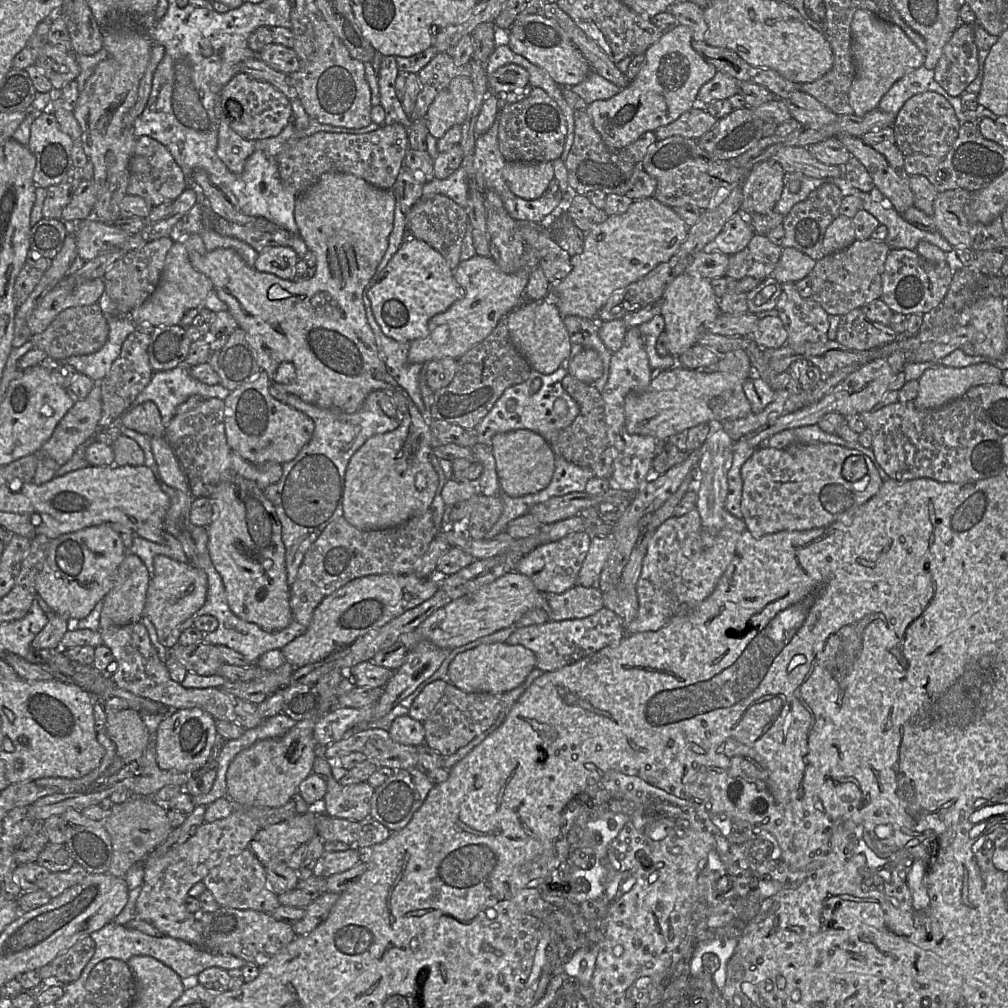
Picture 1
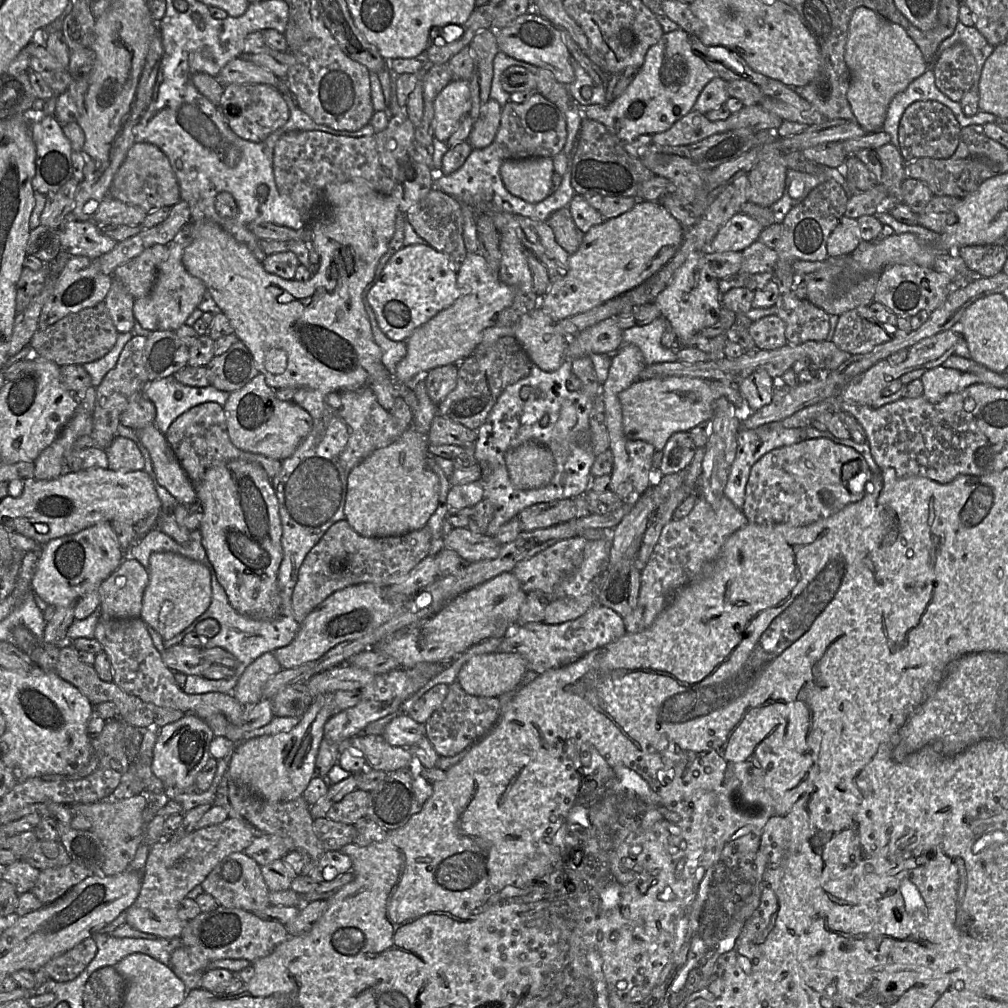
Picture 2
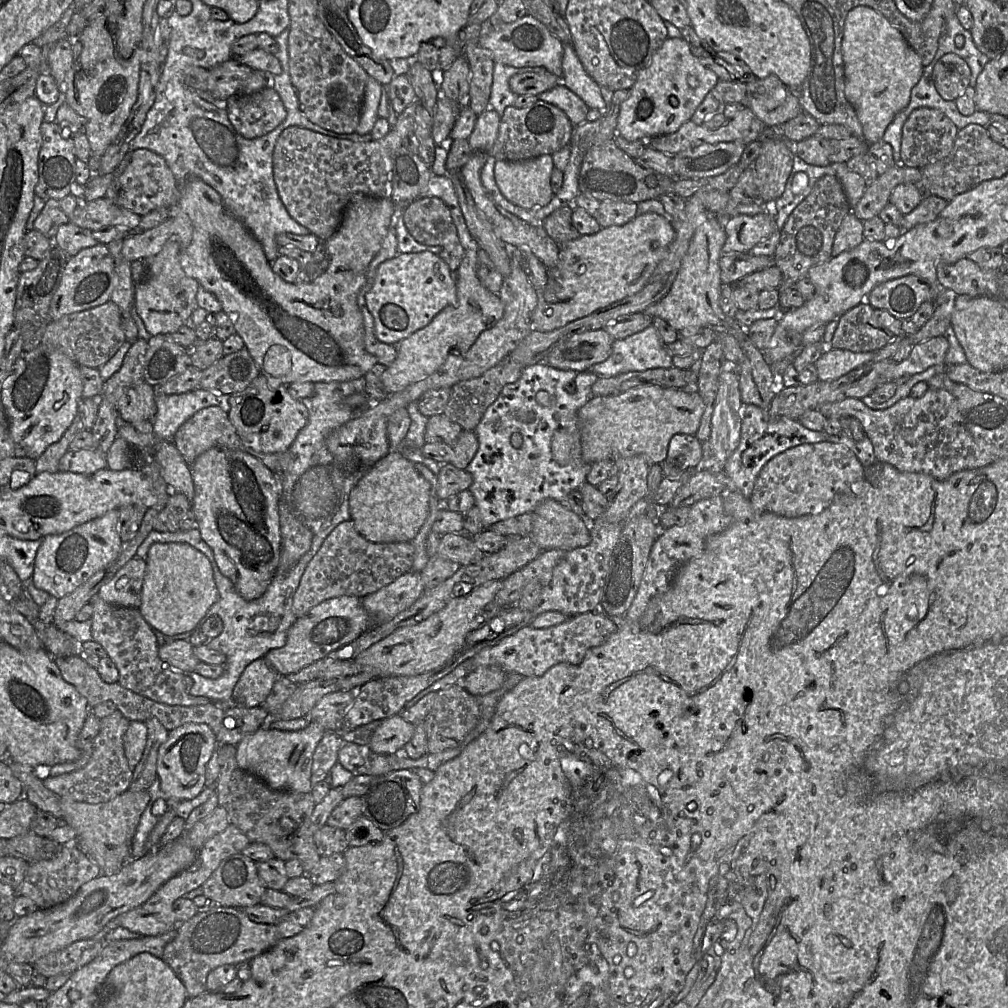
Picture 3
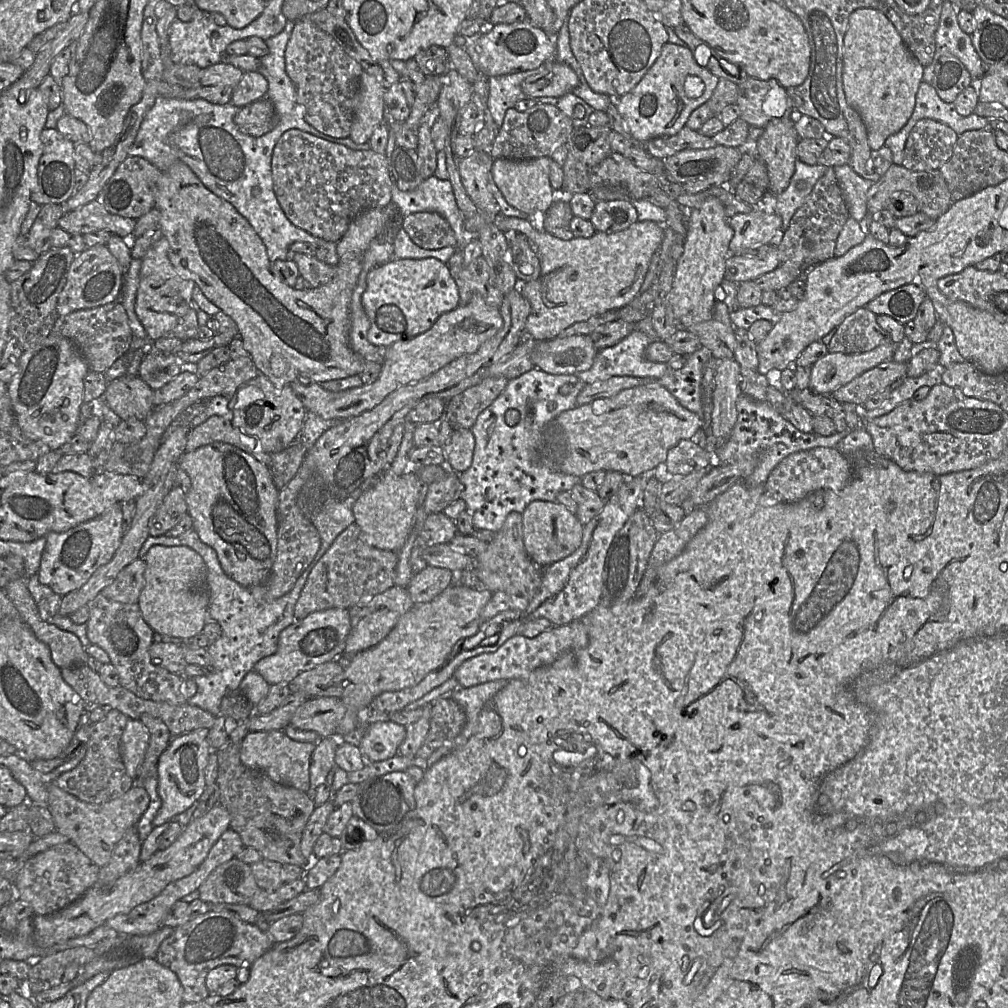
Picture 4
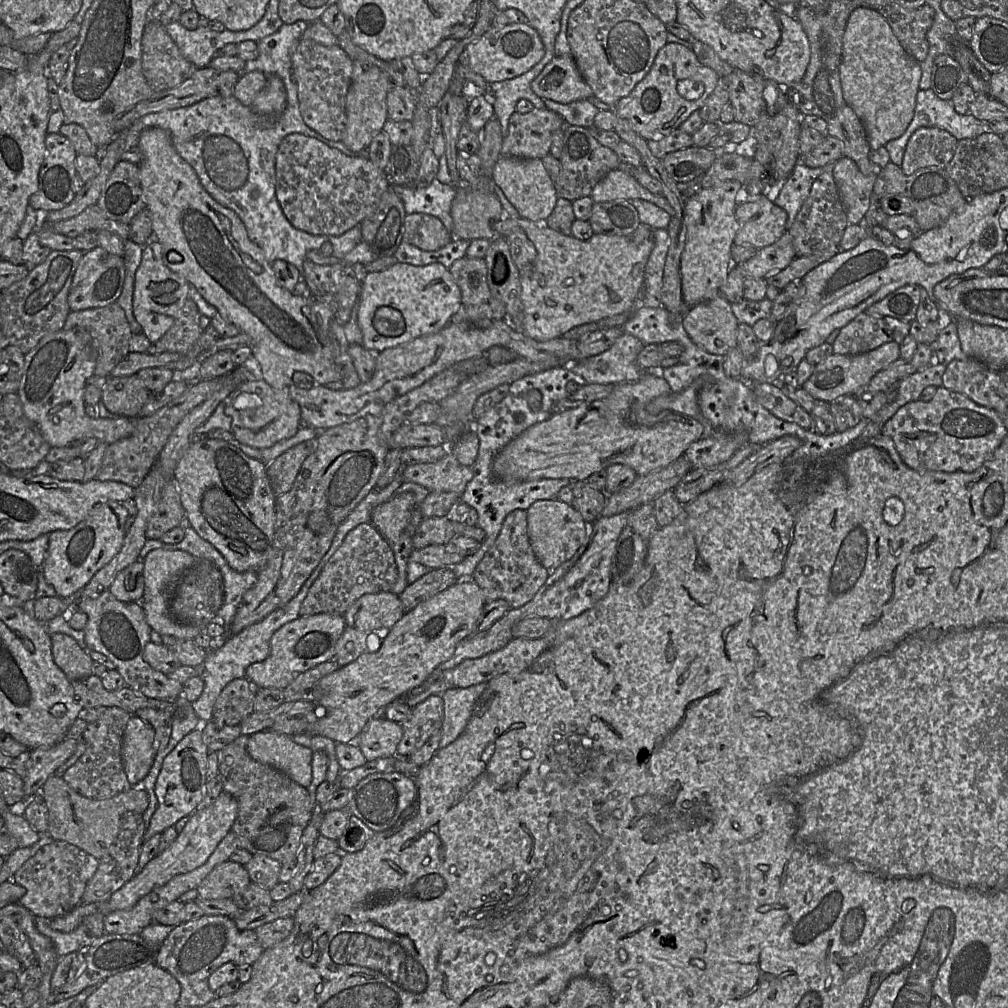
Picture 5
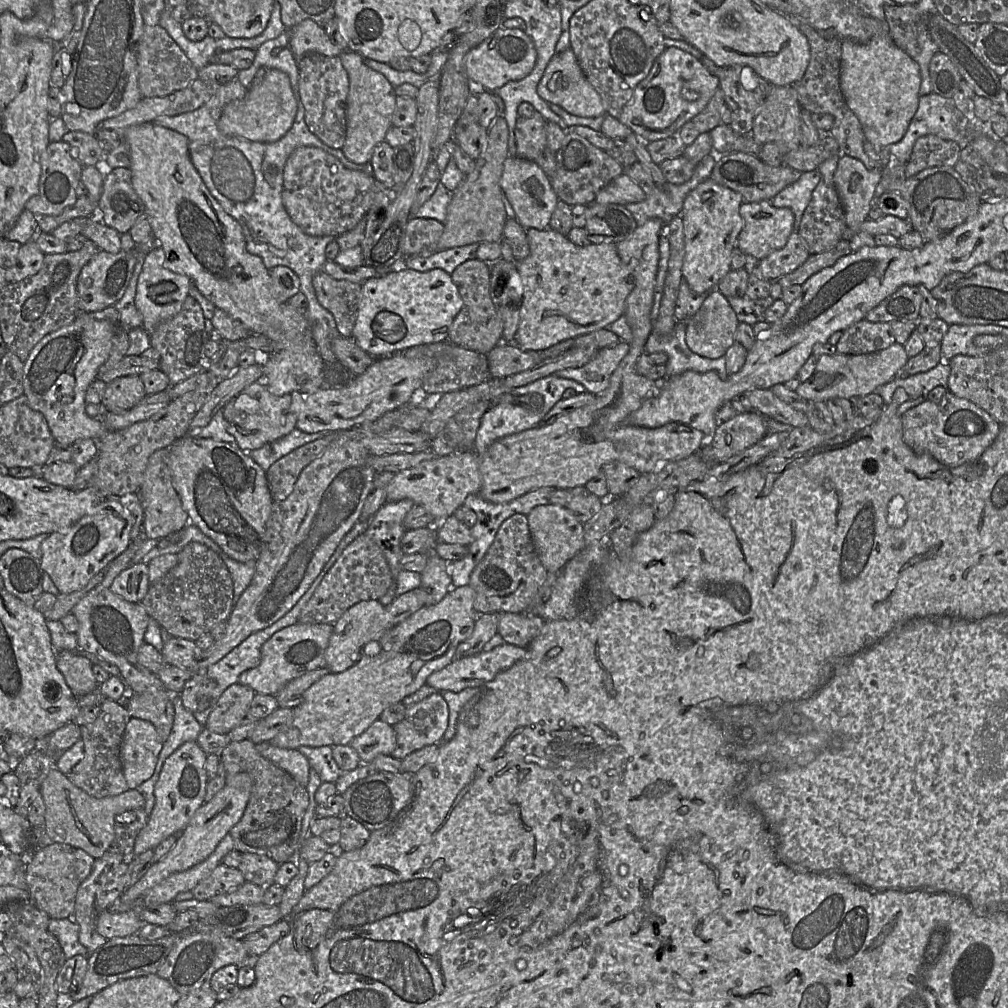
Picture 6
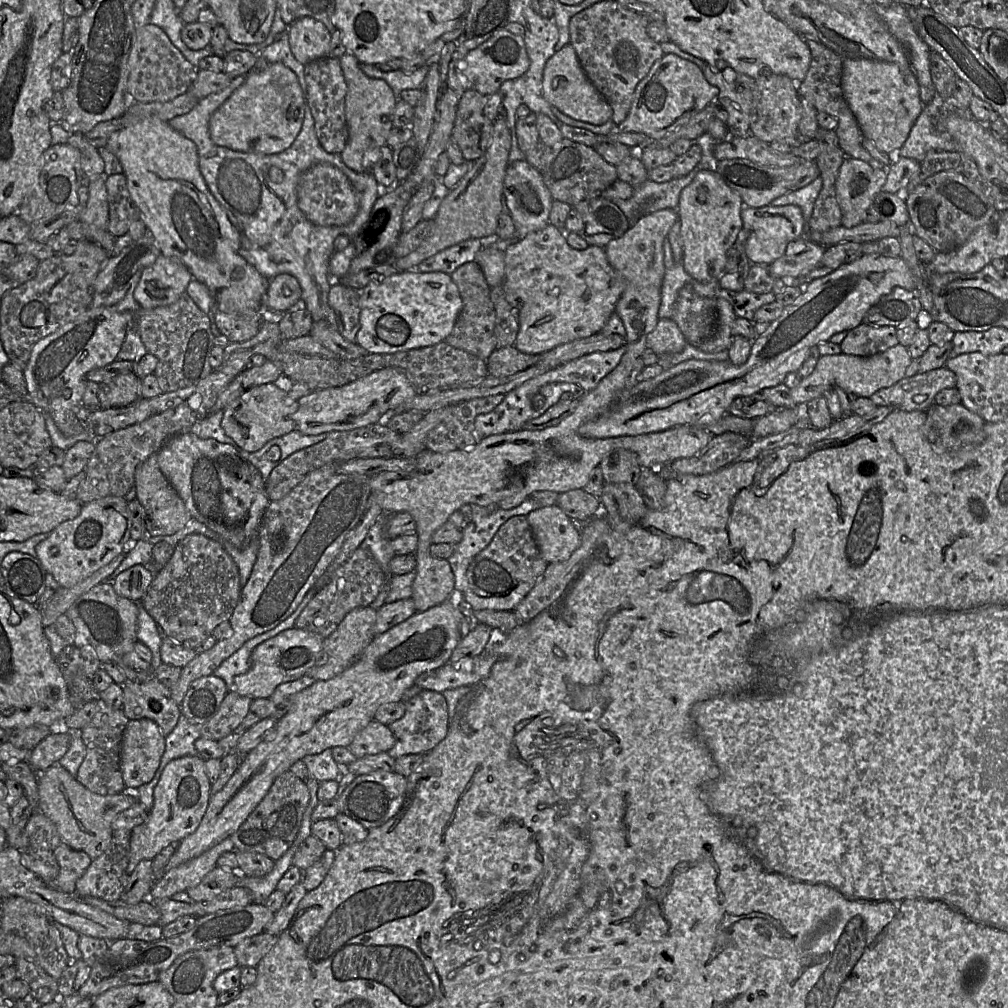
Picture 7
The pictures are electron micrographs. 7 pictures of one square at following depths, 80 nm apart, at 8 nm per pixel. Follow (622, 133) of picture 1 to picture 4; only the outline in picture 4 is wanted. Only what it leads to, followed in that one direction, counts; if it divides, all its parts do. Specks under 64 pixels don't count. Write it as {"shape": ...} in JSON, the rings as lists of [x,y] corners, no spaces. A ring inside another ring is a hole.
{"shape":[[[667,42],[639,83],[617,100],[617,109],[632,137],[641,143],[674,135],[685,125],[690,114],[712,96],[719,78],[700,66],[687,46]]]}

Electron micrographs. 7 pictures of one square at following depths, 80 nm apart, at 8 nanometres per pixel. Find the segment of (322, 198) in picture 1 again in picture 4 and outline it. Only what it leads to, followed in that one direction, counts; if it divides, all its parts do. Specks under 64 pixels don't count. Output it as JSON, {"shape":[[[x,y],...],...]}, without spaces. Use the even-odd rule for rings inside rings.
{"shape":[[[176,161],[166,171],[162,172],[156,184],[155,207],[160,211],[158,228],[161,230],[163,237],[168,240],[170,245],[168,256],[172,266],[181,277],[192,280],[210,302],[234,320],[238,327],[238,336],[240,336],[243,341],[245,350],[253,360],[259,373],[265,375],[273,384],[275,389],[281,390],[285,385],[289,385],[295,380],[304,385],[308,385],[310,383],[322,383],[329,380],[337,380],[353,375],[360,375],[363,372],[366,361],[352,349],[349,343],[349,330],[351,324],[350,303],[359,275],[363,268],[364,253],[382,227],[383,208],[372,208],[361,212],[350,223],[346,233],[336,242],[339,260],[336,265],[336,274],[329,283],[317,288],[311,287],[305,290],[297,290],[283,283],[281,279],[275,275],[272,268],[272,262],[269,260],[267,255],[266,247],[249,222],[232,204],[218,197],[206,188],[192,169],[184,162]]]}

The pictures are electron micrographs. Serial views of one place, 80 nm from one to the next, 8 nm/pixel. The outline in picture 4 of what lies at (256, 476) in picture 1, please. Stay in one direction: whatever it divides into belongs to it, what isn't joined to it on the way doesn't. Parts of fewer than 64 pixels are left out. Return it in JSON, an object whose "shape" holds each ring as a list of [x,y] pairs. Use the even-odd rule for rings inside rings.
{"shape":[[[213,415],[201,424],[191,427],[185,451],[190,452],[213,442],[232,444],[250,453],[268,467],[272,459],[271,454],[265,452],[253,437],[243,437],[231,421],[218,415]]]}

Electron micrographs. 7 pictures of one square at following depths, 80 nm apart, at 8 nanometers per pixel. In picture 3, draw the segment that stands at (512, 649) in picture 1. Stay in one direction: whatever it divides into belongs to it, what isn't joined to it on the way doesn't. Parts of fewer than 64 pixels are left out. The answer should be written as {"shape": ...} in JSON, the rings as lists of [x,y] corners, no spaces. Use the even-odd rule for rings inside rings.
{"shape":[[[480,666],[469,672],[461,685],[470,695],[479,697],[500,689],[506,677],[507,674],[497,666]]]}

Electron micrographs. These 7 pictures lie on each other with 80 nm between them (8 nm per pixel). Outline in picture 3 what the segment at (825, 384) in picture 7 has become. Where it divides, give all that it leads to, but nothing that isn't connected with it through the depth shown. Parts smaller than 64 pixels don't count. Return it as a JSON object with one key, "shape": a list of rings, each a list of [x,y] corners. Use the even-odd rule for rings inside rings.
{"shape":[[[843,349],[827,350],[816,362],[818,380],[836,380],[850,371],[873,361],[875,352],[852,352]]]}

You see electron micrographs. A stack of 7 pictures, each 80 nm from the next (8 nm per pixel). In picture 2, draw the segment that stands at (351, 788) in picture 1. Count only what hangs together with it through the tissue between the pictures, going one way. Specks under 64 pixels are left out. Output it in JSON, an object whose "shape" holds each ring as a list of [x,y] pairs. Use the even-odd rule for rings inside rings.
{"shape":[[[355,789],[342,800],[333,804],[326,817],[336,822],[355,825],[360,818],[366,816],[369,795],[368,791]]]}

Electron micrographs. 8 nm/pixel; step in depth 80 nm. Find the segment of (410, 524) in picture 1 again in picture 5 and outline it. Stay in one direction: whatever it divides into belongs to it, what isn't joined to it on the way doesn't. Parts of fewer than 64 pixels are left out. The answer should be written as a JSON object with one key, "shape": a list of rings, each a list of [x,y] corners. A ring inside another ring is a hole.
{"shape":[[[370,522],[359,524],[346,535],[309,588],[299,609],[299,616],[320,613],[343,615],[363,595],[390,591],[396,579],[397,567],[389,543]]]}

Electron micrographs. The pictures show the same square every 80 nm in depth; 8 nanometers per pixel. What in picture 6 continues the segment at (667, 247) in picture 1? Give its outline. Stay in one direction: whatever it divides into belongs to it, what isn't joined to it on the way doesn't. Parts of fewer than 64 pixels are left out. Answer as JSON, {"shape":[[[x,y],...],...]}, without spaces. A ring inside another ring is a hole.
{"shape":[[[529,228],[526,229],[526,235],[530,253],[525,259],[519,262],[515,262],[515,266],[519,273],[523,289],[522,299],[520,303],[519,324],[514,341],[517,346],[525,351],[542,351],[564,340],[576,338],[581,335],[594,332],[596,330],[607,328],[611,323],[616,321],[624,314],[626,299],[635,287],[635,274],[631,268],[629,268],[621,261],[617,253],[616,243],[591,243],[588,246],[581,247],[572,243],[567,238],[567,236],[564,236],[551,228],[547,228],[544,230]]]}

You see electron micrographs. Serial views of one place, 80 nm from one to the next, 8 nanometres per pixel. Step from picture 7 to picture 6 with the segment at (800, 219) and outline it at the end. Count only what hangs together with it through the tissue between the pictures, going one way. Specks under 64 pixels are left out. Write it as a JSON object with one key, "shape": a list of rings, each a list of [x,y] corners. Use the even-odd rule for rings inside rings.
{"shape":[[[743,201],[739,213],[743,219],[743,228],[738,236],[737,246],[754,263],[782,249],[794,230],[792,210],[775,207],[771,201]]]}

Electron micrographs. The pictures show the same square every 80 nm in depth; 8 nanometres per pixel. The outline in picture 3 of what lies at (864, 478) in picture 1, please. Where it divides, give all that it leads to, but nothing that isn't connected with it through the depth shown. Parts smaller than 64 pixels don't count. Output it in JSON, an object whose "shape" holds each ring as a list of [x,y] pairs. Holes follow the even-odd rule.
{"shape":[[[829,441],[801,444],[773,457],[761,470],[749,498],[759,512],[793,518],[819,514],[835,498],[863,492],[864,466],[845,445]]]}

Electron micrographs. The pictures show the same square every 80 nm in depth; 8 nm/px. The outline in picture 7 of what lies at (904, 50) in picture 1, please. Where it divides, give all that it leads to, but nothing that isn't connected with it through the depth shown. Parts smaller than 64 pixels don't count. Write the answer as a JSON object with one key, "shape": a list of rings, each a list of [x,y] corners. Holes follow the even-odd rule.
{"shape":[[[844,59],[842,90],[864,137],[872,140],[879,151],[896,155],[924,106],[913,70],[901,70],[886,61]]]}

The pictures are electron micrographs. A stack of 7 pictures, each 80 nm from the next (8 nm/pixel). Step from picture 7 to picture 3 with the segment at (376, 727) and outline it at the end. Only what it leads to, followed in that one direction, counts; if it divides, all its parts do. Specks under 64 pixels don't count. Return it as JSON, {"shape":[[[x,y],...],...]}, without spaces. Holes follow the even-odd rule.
{"shape":[[[400,715],[392,716],[380,722],[368,743],[366,754],[393,755],[402,754],[403,747],[413,737],[415,725]]]}

